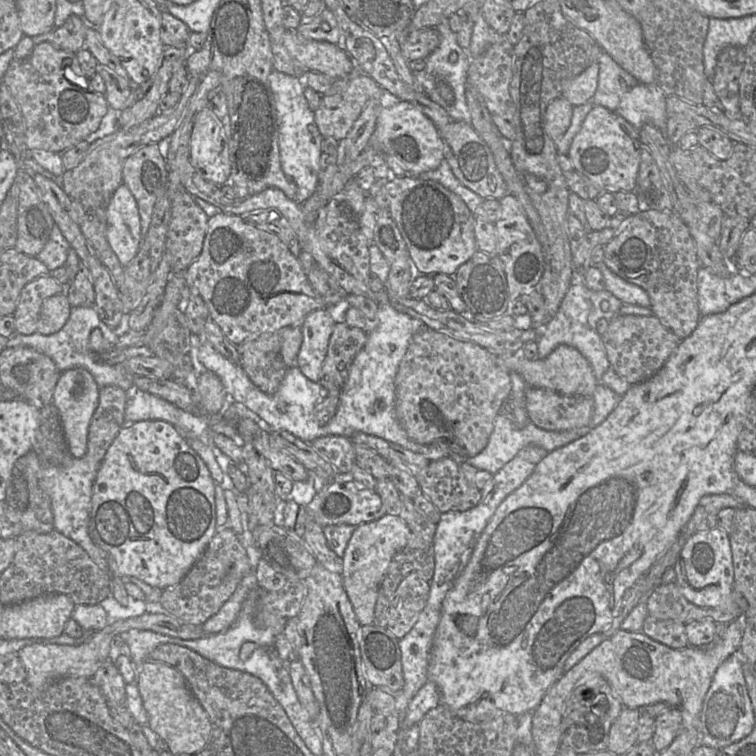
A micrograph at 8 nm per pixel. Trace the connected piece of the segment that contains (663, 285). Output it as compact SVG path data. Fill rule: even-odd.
M648 210L630 215L617 234L603 246L603 262L616 275L648 293L649 307L653 315L679 339L689 337L696 329L701 318L698 309L697 275L702 265L697 256L695 243L677 214Z

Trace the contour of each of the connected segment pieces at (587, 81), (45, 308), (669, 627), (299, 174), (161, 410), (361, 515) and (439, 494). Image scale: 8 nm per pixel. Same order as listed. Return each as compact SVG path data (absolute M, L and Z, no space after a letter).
M593 63L564 85L561 96L566 98L573 106L588 103L597 90L598 78L599 64Z
M56 294L46 298L41 306L37 331L51 335L60 331L67 323L72 306L66 294Z
M648 616L644 621L642 633L673 649L689 646L685 624L672 620L659 620Z
M272 71L269 82L275 93L281 115L281 166L285 175L293 181L297 191L297 202L302 205L315 192L322 172L322 147L319 146L320 155L319 159L316 159L319 142L313 143L313 141L320 141L320 136L317 132L315 135L309 134L307 130L310 128L310 121L315 122L315 114L304 96L306 87L300 77Z
M136 389L127 399L124 424L143 420L163 420L176 427L179 408L151 393Z
M337 477L329 480L327 485L316 492L311 502L305 507L315 521L323 527L331 524L358 526L378 520L388 514L375 490L361 487L349 477Z
M450 457L430 461L415 476L421 492L440 511L467 511L481 500L481 490L471 485L459 464Z

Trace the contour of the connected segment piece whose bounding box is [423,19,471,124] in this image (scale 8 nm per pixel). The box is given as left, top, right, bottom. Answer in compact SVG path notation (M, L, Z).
M448 19L442 20L436 29L440 34L440 42L436 49L424 59L424 71L430 76L448 83L453 89L455 98L452 103L441 97L442 107L451 121L471 123L471 112L466 100L466 79L471 63L468 50L457 43L456 33L449 26Z

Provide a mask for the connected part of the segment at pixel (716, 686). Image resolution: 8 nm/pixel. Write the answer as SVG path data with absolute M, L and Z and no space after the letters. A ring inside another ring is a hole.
M740 651L732 654L716 670L697 716L697 736L700 745L724 748L747 737L755 724L755 712L749 698L743 674Z

